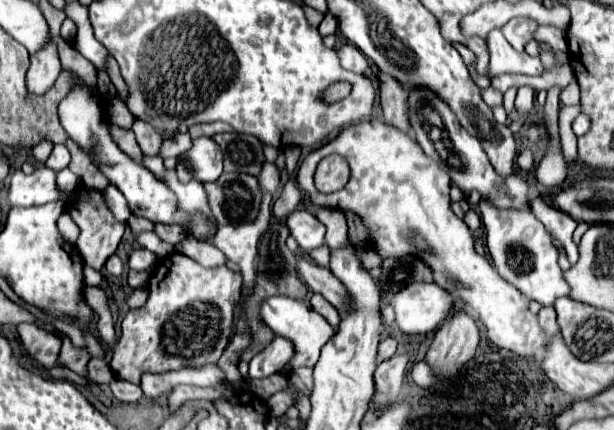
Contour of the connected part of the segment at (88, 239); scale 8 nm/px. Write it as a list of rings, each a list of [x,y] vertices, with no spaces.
[[[89,191],[87,199],[83,201],[75,201],[69,205],[69,215],[73,217],[73,221],[79,225],[81,229],[81,235],[77,239],[77,249],[83,257],[83,263],[87,267],[93,267],[97,271],[101,271],[101,267],[105,265],[105,261],[117,251],[117,245],[123,237],[123,231],[125,231],[125,225],[115,221],[115,217],[111,215],[111,211],[107,209],[105,205],[105,199],[101,193],[97,191]]]

